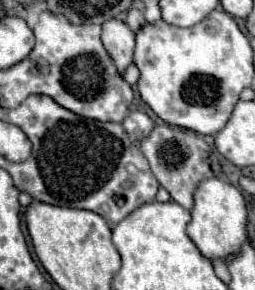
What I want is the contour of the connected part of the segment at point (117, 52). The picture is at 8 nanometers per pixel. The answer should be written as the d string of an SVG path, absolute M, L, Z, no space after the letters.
M111 19L107 23L103 23L103 45L107 49L107 53L111 55L115 69L119 75L125 75L125 69L133 63L133 49L135 49L135 33L131 33L131 29L119 21L119 19Z

